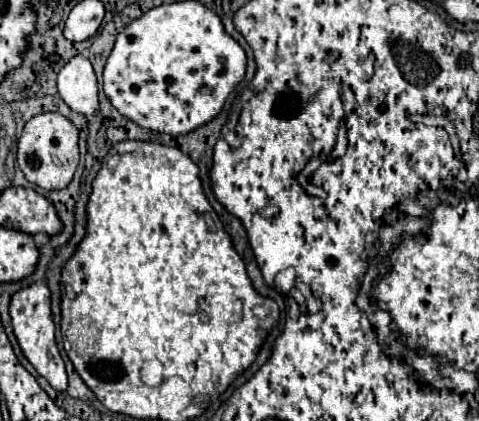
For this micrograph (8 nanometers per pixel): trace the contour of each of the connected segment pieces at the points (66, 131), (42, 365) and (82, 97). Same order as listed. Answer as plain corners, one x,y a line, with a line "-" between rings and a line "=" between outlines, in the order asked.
40,113
32,117
24,127
24,133
18,141
18,159
22,173
34,185
56,191
64,189
72,181
80,161
78,129
60,113
=
44,281
34,283
26,289
20,289
10,303
10,317
12,317
12,327
14,335
20,343
20,349
24,357
34,365
34,369
56,389
56,391
66,391
68,387
68,377
66,377
66,367
64,359
56,347
56,325
52,319
52,305
50,305
50,289
=
82,55
72,57
60,69
58,91
64,103
82,115
96,115
100,111
96,75
92,63

